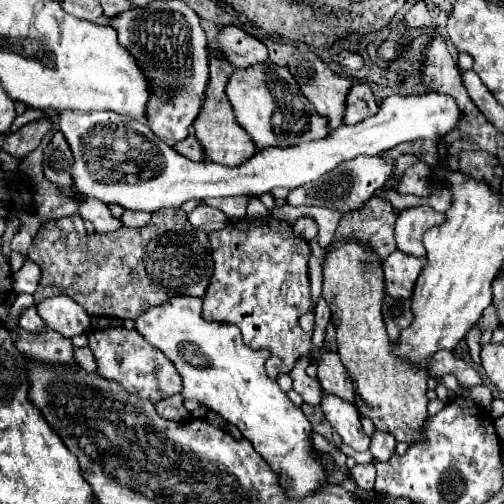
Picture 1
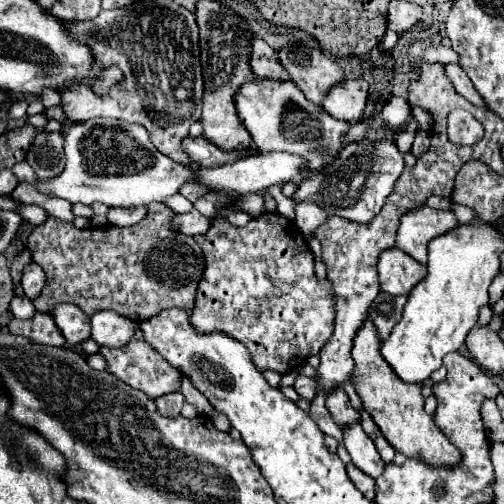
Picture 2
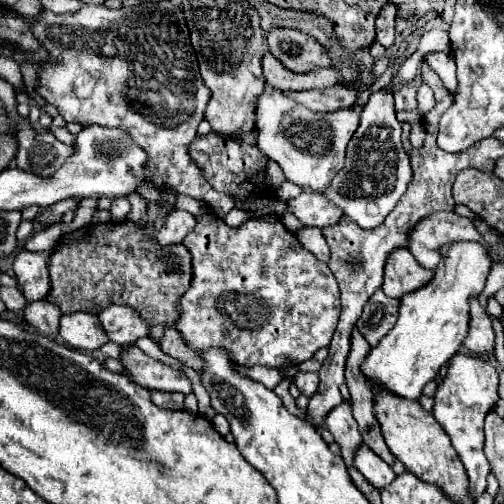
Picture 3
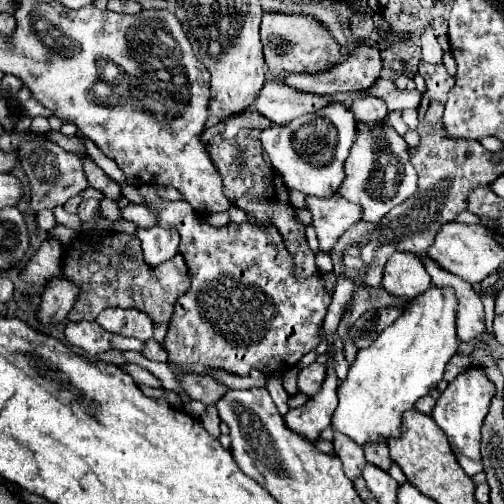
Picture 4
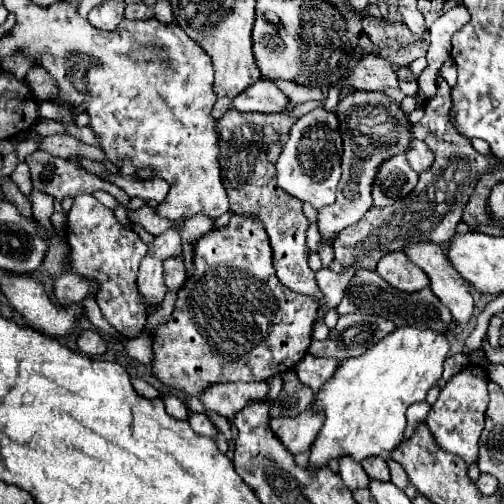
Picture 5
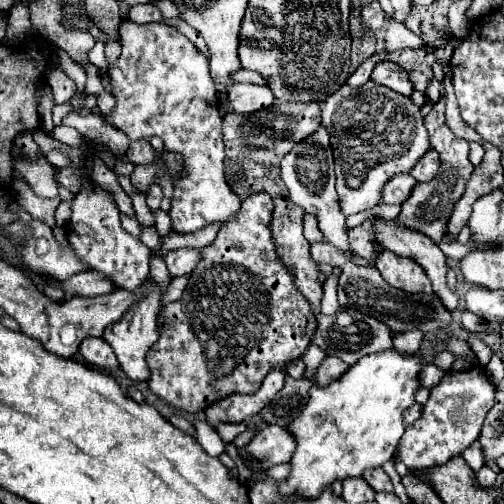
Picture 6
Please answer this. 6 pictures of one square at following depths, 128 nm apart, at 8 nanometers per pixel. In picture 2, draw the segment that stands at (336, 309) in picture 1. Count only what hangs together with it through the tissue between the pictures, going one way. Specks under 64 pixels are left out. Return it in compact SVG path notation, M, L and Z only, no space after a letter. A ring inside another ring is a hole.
M366 320L352 346L354 370L350 376L350 384L362 400L364 410L372 416L384 438L394 446L394 450L406 454L408 458L422 458L428 464L456 464L460 460L460 452L448 442L448 438L434 424L432 416L424 412L424 396L420 384L404 384L398 376L394 376L388 362L380 356L380 336L372 328L372 322Z

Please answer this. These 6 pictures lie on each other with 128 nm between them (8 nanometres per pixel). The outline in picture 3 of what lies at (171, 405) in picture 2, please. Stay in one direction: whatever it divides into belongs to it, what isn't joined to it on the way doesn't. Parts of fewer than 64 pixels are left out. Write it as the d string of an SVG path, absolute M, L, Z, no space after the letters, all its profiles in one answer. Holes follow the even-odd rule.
M152 392L152 402L160 408L180 410L184 402L184 394L182 392Z

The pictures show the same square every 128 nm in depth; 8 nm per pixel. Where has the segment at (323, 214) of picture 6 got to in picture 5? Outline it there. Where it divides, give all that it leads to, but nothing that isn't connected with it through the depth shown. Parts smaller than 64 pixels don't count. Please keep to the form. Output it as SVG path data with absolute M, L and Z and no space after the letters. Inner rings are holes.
M316 108L296 120L290 130L286 144L276 162L278 170L278 186L284 188L288 194L296 196L302 202L310 202L314 208L322 208L334 202L336 186L342 176L342 134L340 124L336 122L336 112L326 108Z

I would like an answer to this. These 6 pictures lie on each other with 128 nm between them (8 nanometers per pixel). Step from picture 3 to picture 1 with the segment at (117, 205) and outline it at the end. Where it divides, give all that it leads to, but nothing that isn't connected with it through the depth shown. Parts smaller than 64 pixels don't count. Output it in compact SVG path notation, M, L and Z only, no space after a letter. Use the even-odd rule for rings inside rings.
M126 210L122 220L126 226L144 226L150 222L150 212L132 212L132 210Z

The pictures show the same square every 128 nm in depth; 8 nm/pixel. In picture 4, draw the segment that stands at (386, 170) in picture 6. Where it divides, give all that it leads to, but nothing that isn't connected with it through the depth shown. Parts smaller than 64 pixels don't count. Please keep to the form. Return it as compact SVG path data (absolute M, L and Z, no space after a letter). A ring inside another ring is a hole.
M364 96L364 98L356 100L350 106L350 110L354 112L358 122L366 122L366 124L382 124L388 116L386 102L376 96ZM334 194L328 200L320 200L316 196L306 196L306 208L312 214L312 222L320 240L320 250L330 252L332 244L362 218L362 208L340 194Z

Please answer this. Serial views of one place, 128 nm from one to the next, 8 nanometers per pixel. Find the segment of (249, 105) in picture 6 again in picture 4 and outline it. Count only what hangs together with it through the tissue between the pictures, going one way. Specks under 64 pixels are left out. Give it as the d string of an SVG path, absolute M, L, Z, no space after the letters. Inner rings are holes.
M278 80L264 84L260 96L254 102L254 108L272 122L290 122L302 114L318 112L324 106L332 104L330 96L316 96L310 92L300 92Z

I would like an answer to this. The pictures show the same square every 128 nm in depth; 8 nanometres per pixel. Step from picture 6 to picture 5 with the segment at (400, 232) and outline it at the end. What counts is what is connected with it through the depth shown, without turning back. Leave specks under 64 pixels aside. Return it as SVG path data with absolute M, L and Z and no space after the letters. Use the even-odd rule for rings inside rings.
M412 244L404 248L406 256L420 266L430 278L430 290L450 308L454 322L468 324L474 316L474 298L468 292L462 276L450 266L442 246L438 244Z

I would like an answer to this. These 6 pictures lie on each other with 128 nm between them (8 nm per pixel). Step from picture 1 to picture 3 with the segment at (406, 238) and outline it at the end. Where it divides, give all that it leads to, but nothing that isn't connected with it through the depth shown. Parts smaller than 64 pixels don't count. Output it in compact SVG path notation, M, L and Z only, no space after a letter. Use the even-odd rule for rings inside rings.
M434 212L408 232L408 250L420 266L436 268L440 258L438 248L456 240L476 240L484 248L490 248L468 218L458 216L456 212Z

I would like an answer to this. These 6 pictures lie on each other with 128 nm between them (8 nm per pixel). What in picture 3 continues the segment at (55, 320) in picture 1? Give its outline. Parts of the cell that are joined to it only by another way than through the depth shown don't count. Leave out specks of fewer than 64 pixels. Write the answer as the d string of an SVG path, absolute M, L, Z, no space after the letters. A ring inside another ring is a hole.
M74 312L62 316L60 336L64 338L64 342L70 344L70 348L90 350L90 352L106 342L98 316L92 316L90 312Z

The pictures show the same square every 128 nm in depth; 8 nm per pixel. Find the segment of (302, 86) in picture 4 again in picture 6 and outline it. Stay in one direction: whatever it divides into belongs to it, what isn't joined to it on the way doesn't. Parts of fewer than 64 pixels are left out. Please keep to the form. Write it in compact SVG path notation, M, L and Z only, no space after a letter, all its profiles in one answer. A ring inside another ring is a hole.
M384 60L384 62L378 62L370 74L370 80L380 84L380 86L386 86L390 90L396 90L404 96L410 96L412 94L412 84L404 72L404 68L400 68L398 64L390 62L390 60Z

